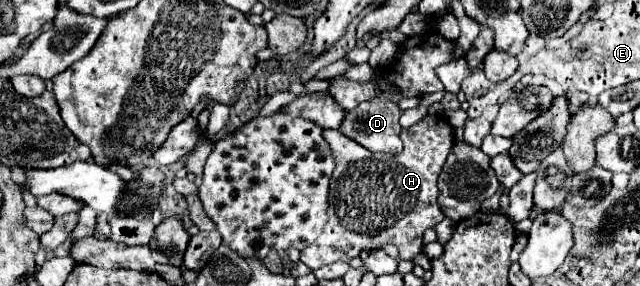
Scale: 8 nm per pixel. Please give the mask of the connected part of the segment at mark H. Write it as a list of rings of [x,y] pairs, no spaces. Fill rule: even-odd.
[[[426,115],[416,125],[402,129],[400,139],[404,143],[404,149],[400,155],[376,155],[372,151],[366,151],[352,139],[344,137],[340,131],[324,129],[324,139],[332,147],[332,157],[336,163],[336,169],[332,171],[332,179],[330,179],[330,189],[328,189],[328,205],[330,205],[328,221],[324,225],[322,235],[316,239],[316,243],[302,251],[300,261],[312,269],[318,269],[338,259],[350,261],[352,257],[360,255],[362,249],[378,249],[388,243],[400,249],[400,259],[416,257],[422,251],[422,233],[444,219],[436,203],[438,199],[436,181],[454,143],[452,125],[446,121],[448,119],[444,115]]]

